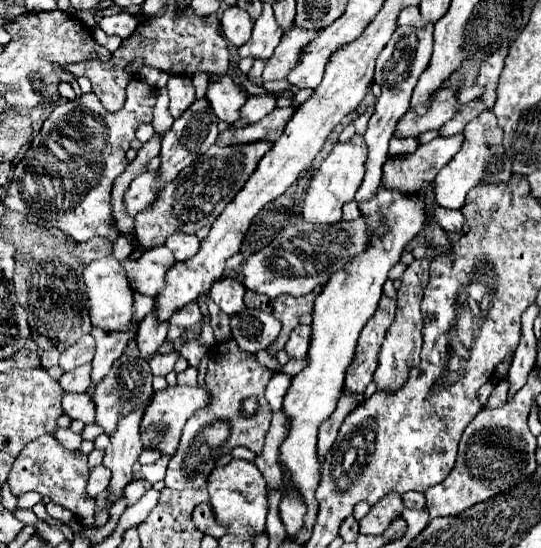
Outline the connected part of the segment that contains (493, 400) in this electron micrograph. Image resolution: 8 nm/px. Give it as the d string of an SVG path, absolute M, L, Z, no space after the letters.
M502 379L502 381L496 385L496 389L490 393L490 397L488 397L488 401L486 401L486 407L494 409L494 407L504 405L504 403L506 403L506 397L508 397L508 381Z

